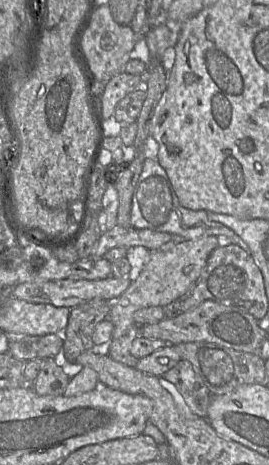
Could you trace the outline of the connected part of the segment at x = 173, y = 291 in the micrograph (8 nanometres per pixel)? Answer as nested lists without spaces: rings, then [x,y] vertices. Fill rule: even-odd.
[[[209,235],[194,240],[173,238],[171,244],[150,250],[150,260],[145,268],[110,308],[106,319],[114,325],[112,339],[120,338],[131,332],[132,328],[139,327],[133,319],[137,310],[150,306],[167,307],[182,296],[199,277],[209,255],[218,246],[217,236]]]

